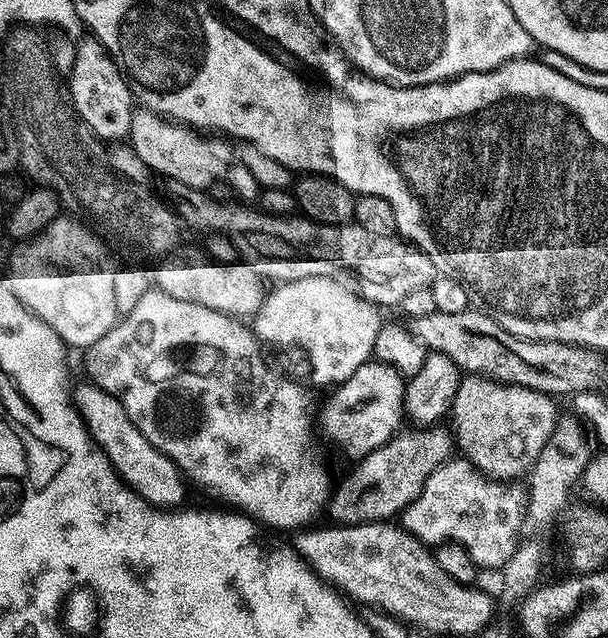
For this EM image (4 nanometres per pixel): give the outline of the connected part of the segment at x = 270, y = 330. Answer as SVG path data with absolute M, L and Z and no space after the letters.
M306 275L303 279L282 283L257 308L252 330L263 344L303 347L310 354L315 381L340 384L352 377L360 365L371 362L376 333L380 333L384 322L383 312L355 288L354 291L330 275Z

